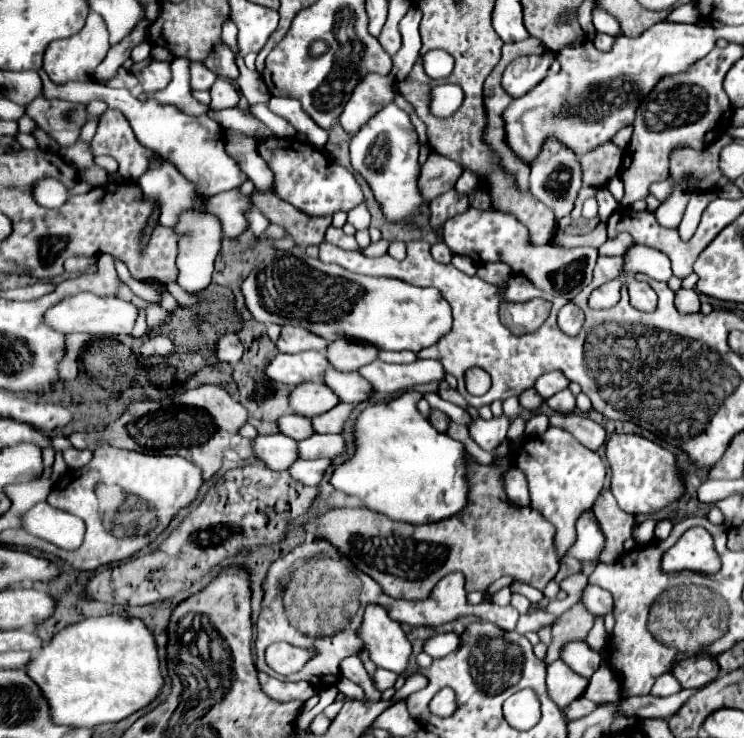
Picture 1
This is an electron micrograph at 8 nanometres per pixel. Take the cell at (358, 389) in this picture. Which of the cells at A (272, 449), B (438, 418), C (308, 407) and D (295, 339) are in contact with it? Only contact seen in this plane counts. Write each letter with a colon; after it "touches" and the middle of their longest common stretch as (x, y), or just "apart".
A: apart
B: apart
C: touches (332, 391)
D: apart

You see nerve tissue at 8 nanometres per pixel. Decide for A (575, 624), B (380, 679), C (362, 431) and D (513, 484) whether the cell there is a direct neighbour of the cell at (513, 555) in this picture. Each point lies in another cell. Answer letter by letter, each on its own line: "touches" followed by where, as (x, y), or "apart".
A: apart
B: apart
C: touches (430, 522)
D: touches (505, 493)

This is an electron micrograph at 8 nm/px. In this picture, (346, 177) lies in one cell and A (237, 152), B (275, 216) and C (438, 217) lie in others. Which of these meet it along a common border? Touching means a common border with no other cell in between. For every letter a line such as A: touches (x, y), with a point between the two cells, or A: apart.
A: touches (267, 165)
B: touches (298, 208)
C: apart

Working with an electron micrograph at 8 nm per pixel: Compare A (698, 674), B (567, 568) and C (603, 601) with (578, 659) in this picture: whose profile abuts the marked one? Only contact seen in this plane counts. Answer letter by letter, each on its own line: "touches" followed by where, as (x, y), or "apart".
A: apart
B: apart
C: apart

